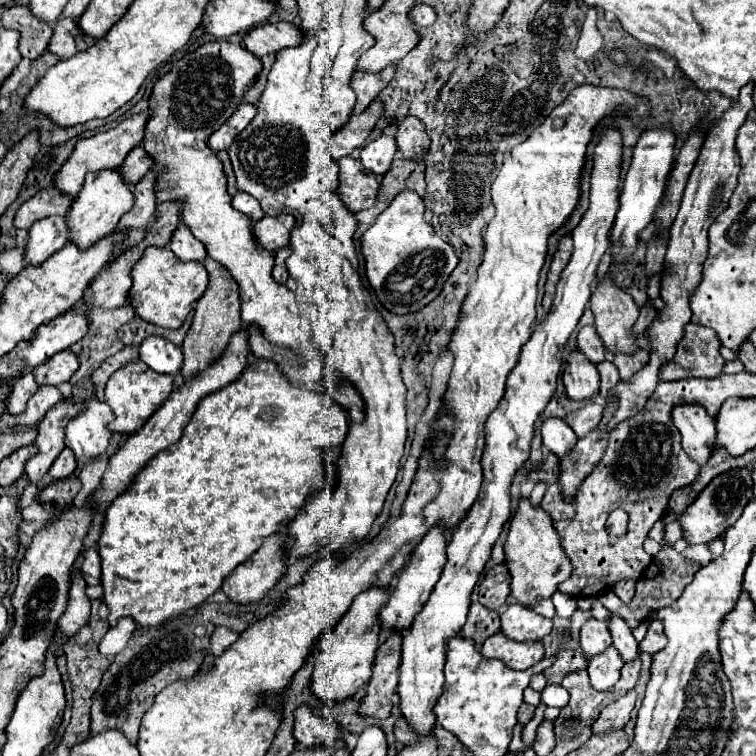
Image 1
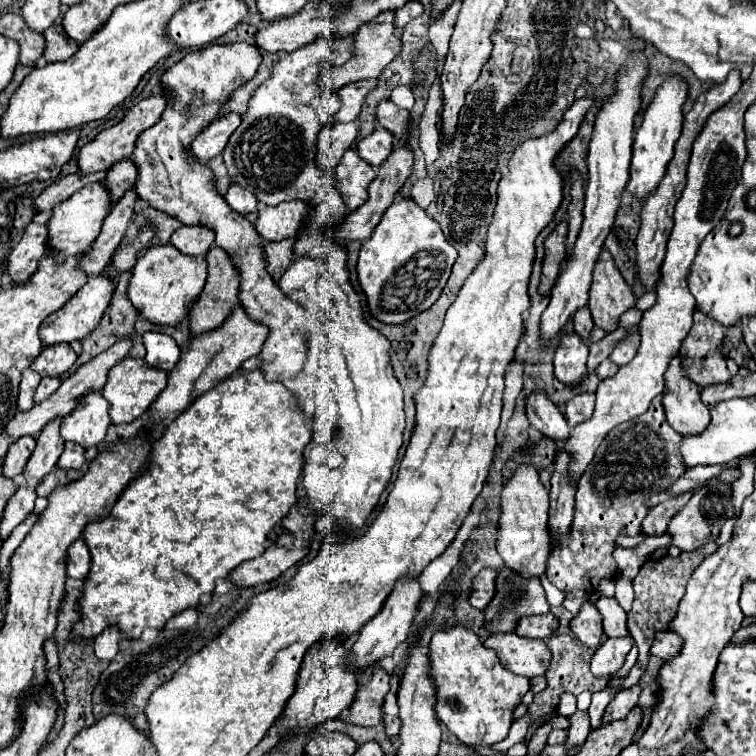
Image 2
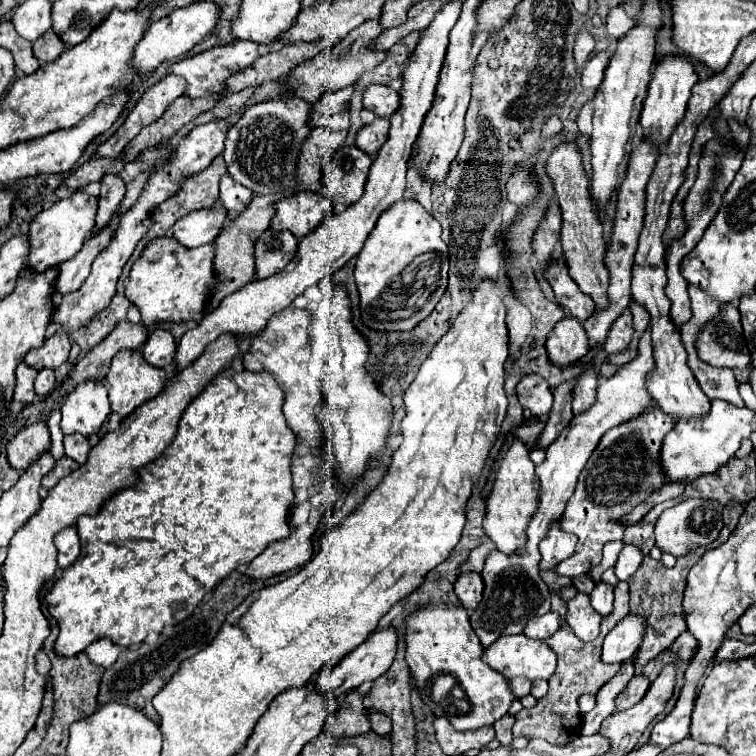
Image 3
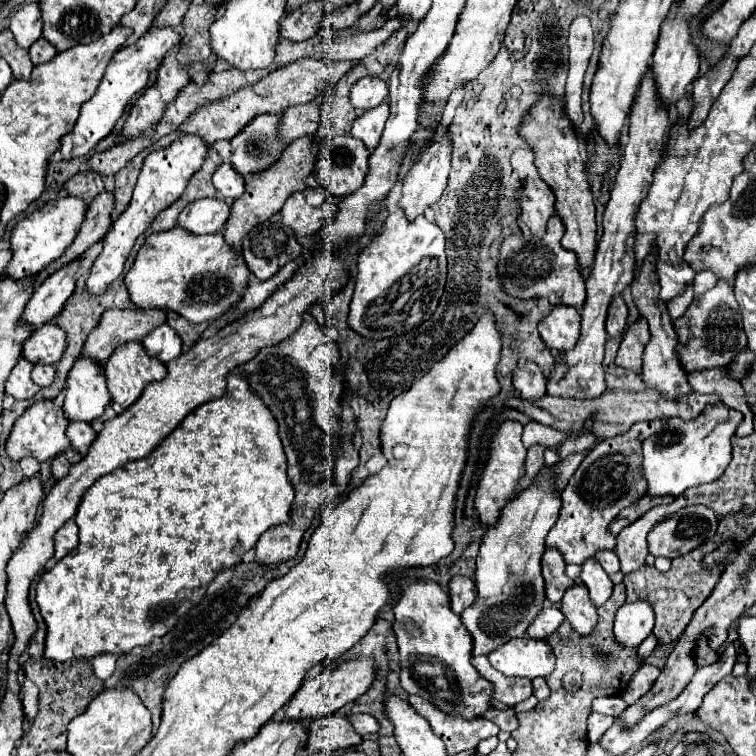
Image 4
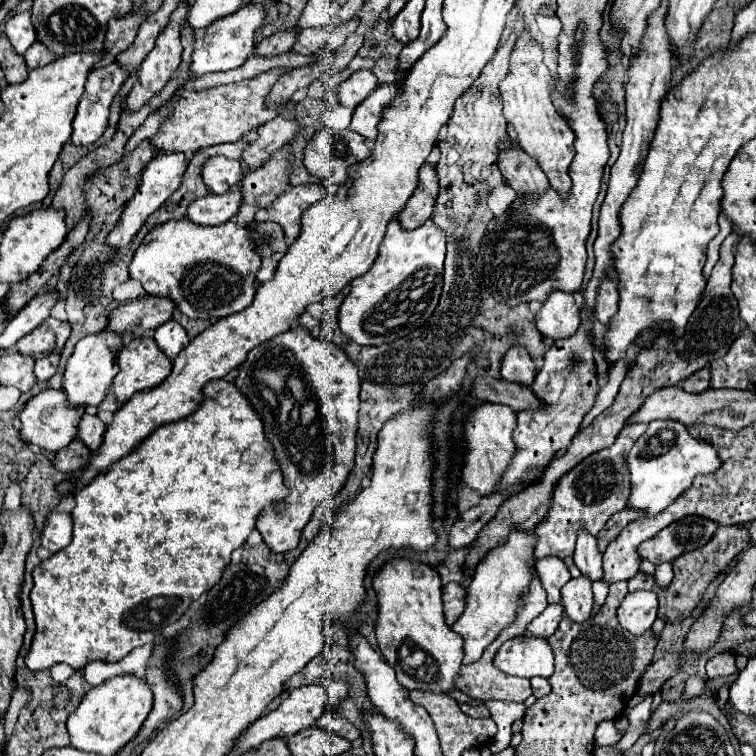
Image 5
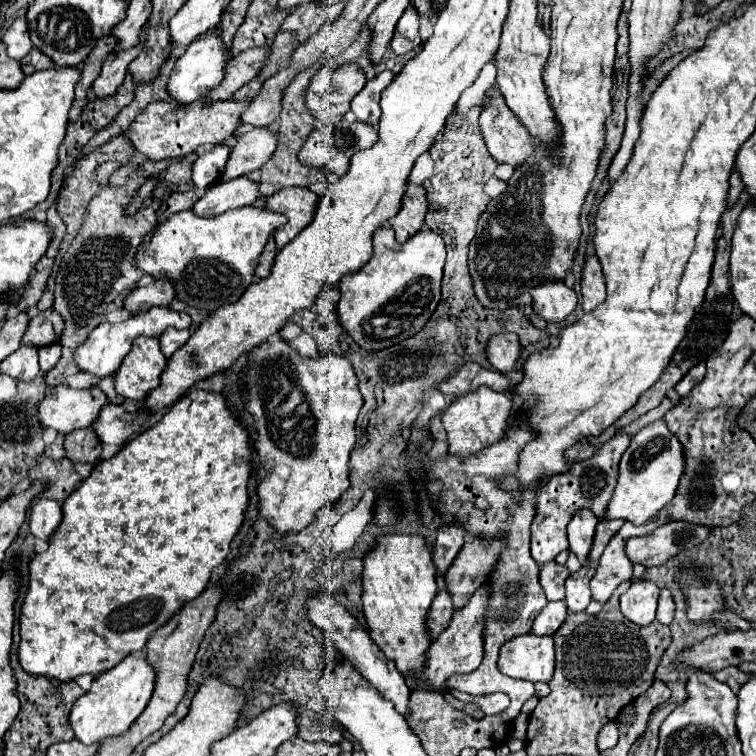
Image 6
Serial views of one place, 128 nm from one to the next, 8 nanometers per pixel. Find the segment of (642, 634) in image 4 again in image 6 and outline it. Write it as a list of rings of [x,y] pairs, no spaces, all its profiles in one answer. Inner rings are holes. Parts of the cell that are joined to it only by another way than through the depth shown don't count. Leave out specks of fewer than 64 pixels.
[[[650,580],[632,582],[632,586],[620,596],[622,614],[640,626],[650,624],[656,614],[658,594],[660,594],[660,588]]]

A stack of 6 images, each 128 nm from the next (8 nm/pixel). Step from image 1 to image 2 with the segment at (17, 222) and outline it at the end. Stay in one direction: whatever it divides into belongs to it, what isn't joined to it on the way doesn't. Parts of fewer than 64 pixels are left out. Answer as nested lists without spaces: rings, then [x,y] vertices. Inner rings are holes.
[[[96,172],[96,174],[70,174],[70,176],[62,176],[56,182],[52,182],[34,202],[36,212],[44,212],[54,208],[56,204],[68,200],[76,190],[80,190],[82,186],[86,186],[88,182],[100,182],[104,178],[104,172]]]

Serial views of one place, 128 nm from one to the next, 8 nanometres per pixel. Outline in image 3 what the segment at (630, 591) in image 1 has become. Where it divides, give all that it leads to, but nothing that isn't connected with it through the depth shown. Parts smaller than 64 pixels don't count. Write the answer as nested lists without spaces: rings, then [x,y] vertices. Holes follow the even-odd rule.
[[[618,582],[614,590],[616,590],[614,610],[612,610],[612,614],[602,618],[600,633],[594,642],[582,642],[578,638],[572,638],[572,628],[568,628],[568,626],[562,626],[552,638],[546,640],[546,644],[558,656],[558,666],[556,666],[556,672],[548,680],[548,694],[544,698],[540,698],[534,708],[530,708],[530,710],[522,708],[516,714],[516,722],[512,728],[514,736],[524,736],[528,740],[544,738],[546,742],[558,744],[558,746],[570,744],[574,738],[580,736],[582,714],[578,708],[578,698],[582,694],[596,694],[620,670],[620,664],[604,664],[600,658],[602,656],[600,648],[602,648],[606,634],[616,626],[618,620],[622,620],[622,616],[628,614],[628,600],[630,600],[628,598],[628,584]]]

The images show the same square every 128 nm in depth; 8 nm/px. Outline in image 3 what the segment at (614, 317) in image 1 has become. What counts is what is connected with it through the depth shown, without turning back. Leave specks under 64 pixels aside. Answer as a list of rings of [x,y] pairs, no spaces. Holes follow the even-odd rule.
[[[562,142],[556,146],[546,160],[546,172],[554,184],[560,210],[562,210],[562,230],[560,230],[560,246],[564,250],[564,258],[570,270],[570,276],[576,280],[580,290],[588,294],[596,306],[602,310],[608,304],[606,298],[606,288],[608,288],[608,270],[604,266],[604,250],[606,242],[602,238],[602,224],[600,218],[592,206],[590,198],[590,182],[582,166],[582,156],[580,148],[574,142]]]

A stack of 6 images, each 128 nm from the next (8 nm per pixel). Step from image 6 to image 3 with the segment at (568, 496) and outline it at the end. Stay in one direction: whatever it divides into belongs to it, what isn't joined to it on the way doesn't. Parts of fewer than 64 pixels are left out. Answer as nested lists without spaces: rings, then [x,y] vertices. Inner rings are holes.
[[[650,408],[648,414],[608,430],[596,446],[594,454],[590,456],[588,464],[584,466],[578,486],[570,496],[560,520],[560,528],[564,532],[576,534],[578,544],[574,554],[558,564],[556,574],[568,578],[588,574],[596,564],[600,564],[604,544],[622,538],[624,526],[618,524],[618,518],[632,512],[636,504],[644,502],[654,490],[664,486],[664,476],[660,476],[658,452],[662,436],[666,436],[672,426],[666,414],[654,414],[652,410],[658,408]]]

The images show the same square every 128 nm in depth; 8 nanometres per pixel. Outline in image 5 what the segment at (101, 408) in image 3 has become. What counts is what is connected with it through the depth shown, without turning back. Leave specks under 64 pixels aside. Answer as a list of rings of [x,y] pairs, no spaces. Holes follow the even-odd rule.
[[[102,330],[98,334],[84,336],[76,346],[68,360],[66,374],[64,374],[64,392],[72,406],[98,406],[114,380],[114,376],[120,372],[118,366],[118,352],[122,348],[122,338],[116,336],[116,332]],[[116,352],[116,354],[114,354]]]

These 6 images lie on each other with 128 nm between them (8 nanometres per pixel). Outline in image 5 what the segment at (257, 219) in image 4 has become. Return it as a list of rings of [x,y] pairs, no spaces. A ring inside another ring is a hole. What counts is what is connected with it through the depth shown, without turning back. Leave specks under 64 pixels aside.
[[[284,146],[268,160],[268,164],[256,168],[256,172],[246,172],[242,180],[244,202],[234,220],[242,226],[252,222],[260,208],[272,204],[272,200],[288,188],[288,146]]]

